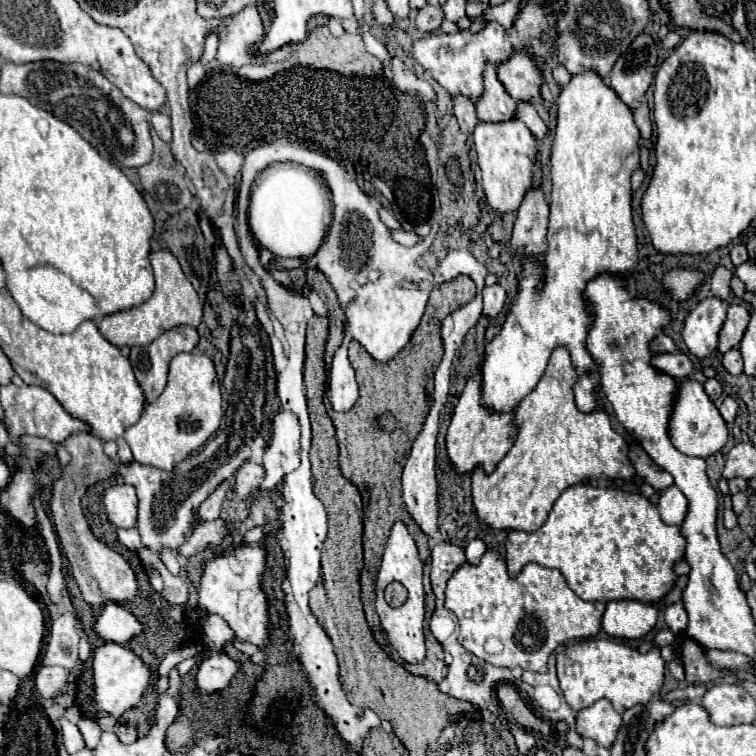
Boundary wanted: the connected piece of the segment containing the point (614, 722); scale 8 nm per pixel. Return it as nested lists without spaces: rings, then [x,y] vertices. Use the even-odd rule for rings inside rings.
[[[599,699],[595,705],[579,711],[575,729],[581,737],[593,739],[601,747],[611,747],[621,727],[621,715],[611,707],[607,699]]]

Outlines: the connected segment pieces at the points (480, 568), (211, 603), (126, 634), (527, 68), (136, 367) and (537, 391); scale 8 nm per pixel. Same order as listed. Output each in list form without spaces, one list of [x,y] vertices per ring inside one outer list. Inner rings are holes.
[[[487,551],[479,565],[473,567],[465,563],[455,571],[447,581],[445,607],[457,615],[461,625],[459,643],[467,651],[495,667],[523,667],[535,673],[547,673],[549,655],[559,645],[595,637],[601,629],[601,617],[605,611],[605,603],[579,599],[569,589],[559,569],[529,563],[515,579],[511,579],[505,561],[495,551]],[[491,637],[499,639],[503,645],[501,653],[489,653],[485,649],[485,643]]]
[[[237,545],[227,555],[217,555],[203,565],[199,581],[199,607],[203,611],[221,615],[239,639],[257,645],[259,649],[267,643],[269,613],[267,597],[261,591],[261,573],[265,569],[265,549],[259,545]]]
[[[105,603],[103,611],[97,615],[95,621],[95,633],[103,641],[113,641],[113,643],[127,643],[135,635],[143,633],[145,625],[129,613],[125,607],[117,603]]]
[[[513,53],[507,61],[499,63],[497,77],[515,101],[535,101],[539,97],[543,75],[539,67],[523,53]]]
[[[177,325],[161,333],[155,341],[145,347],[131,349],[131,363],[135,377],[145,391],[147,403],[155,401],[167,383],[167,371],[171,359],[181,351],[193,351],[199,343],[199,333],[195,327]]]
[[[557,347],[537,387],[515,409],[513,423],[517,437],[513,447],[491,475],[479,469],[473,471],[473,513],[491,529],[537,531],[545,523],[555,499],[567,487],[579,485],[585,479],[635,479],[635,469],[627,455],[627,439],[619,431],[613,431],[607,411],[595,411],[595,415],[575,411],[571,383],[575,383],[571,355],[563,347]]]

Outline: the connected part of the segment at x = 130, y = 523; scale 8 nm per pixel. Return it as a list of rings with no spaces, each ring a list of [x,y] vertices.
[[[113,485],[105,491],[103,509],[107,519],[121,529],[131,529],[137,523],[137,493],[131,485]]]

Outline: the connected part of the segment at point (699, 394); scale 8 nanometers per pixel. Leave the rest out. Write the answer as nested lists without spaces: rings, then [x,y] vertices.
[[[687,379],[679,383],[675,391],[671,419],[669,419],[671,443],[685,455],[713,455],[727,443],[727,437],[729,435],[727,435],[725,421],[717,411],[717,407],[713,405],[713,401],[709,399],[709,395],[705,393],[703,385],[697,383],[695,379]]]

